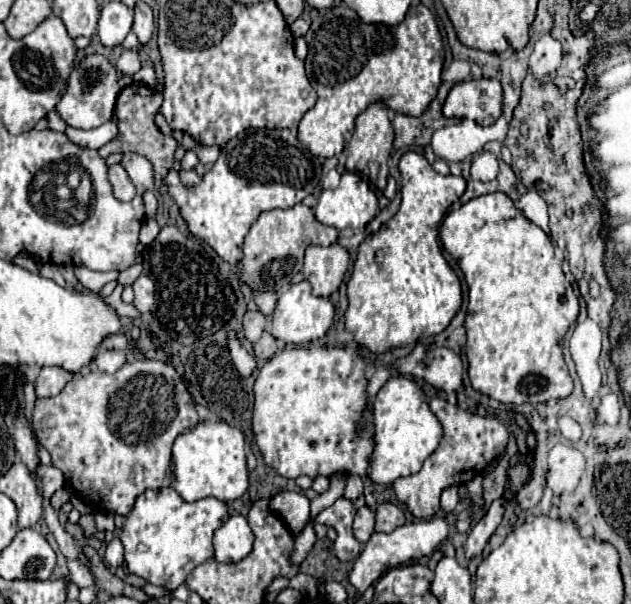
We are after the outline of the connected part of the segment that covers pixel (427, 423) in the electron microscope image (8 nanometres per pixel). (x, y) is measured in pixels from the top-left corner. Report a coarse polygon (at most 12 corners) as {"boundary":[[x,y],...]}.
{"boundary":[[392,377],[374,399],[368,477],[422,469],[442,427],[422,389]]}

